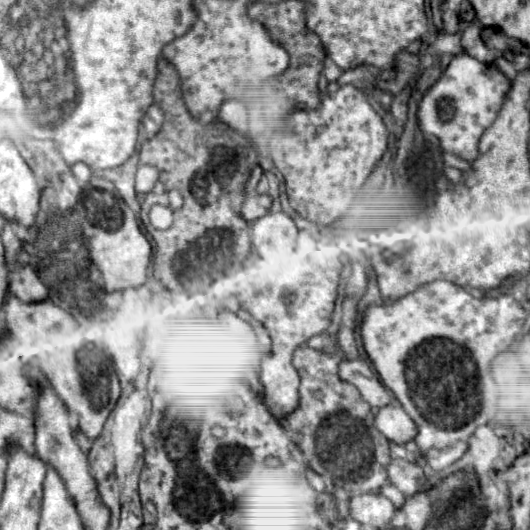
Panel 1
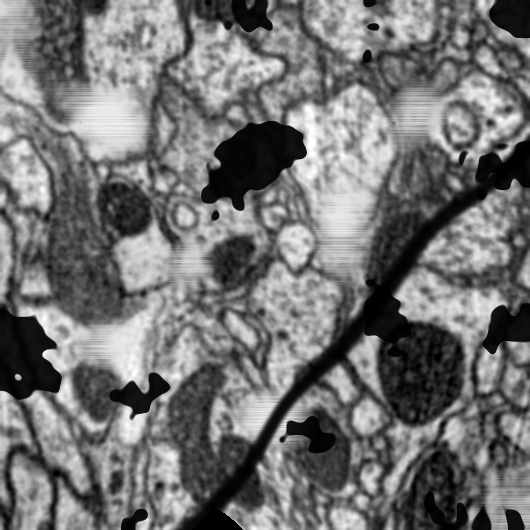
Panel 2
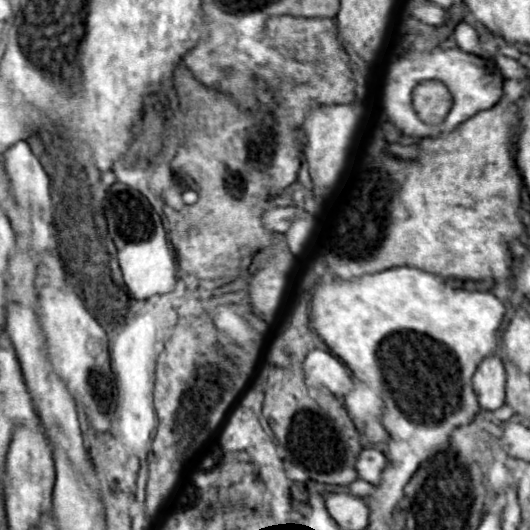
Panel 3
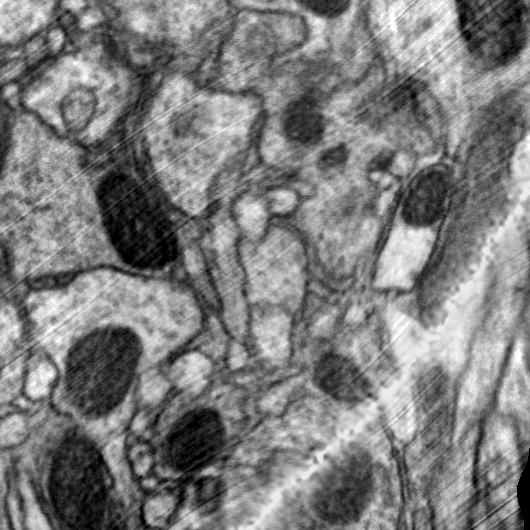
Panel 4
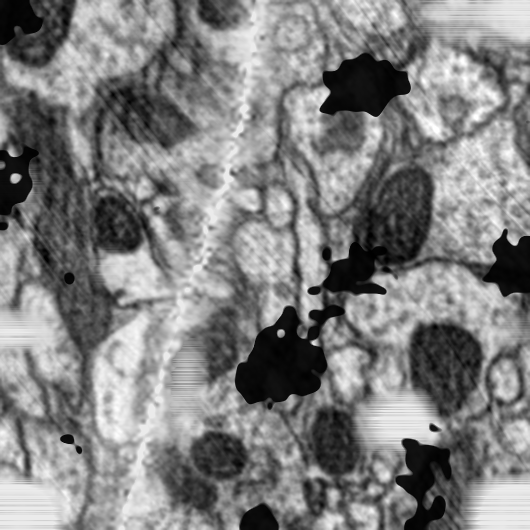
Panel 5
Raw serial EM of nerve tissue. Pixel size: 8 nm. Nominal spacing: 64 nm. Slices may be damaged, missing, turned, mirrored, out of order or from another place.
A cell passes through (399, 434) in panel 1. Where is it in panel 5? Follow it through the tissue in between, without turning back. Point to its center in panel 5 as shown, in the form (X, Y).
(386, 377)

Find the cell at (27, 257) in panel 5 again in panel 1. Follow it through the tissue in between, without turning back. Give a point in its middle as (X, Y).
(25, 283)

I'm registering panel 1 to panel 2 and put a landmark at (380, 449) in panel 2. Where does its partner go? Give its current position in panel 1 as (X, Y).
(406, 447)

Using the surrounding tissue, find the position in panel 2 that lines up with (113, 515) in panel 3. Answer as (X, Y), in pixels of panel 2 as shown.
(113, 511)

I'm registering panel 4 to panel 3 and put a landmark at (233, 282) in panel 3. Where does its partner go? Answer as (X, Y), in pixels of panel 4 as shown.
(320, 282)

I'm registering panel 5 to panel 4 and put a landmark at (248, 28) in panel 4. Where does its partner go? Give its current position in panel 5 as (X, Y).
(303, 20)

